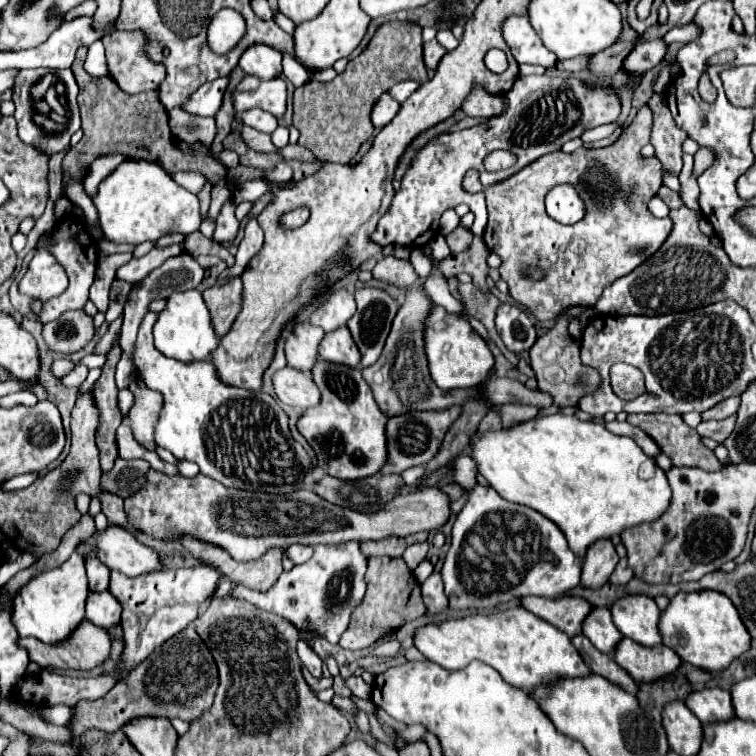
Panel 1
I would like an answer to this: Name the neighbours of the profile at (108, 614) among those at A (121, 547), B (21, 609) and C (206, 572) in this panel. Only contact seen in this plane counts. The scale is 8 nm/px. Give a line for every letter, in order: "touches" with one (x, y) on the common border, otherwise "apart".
A: apart
B: touches (84, 606)
C: touches (118, 602)

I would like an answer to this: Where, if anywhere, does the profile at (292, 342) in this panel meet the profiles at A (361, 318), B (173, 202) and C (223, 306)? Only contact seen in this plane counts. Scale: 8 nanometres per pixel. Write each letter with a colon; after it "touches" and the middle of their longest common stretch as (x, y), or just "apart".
A: apart
B: apart
C: apart

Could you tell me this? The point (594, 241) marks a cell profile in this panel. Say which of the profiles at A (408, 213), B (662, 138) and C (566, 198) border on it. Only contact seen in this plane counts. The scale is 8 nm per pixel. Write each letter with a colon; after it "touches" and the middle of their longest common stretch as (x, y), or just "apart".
A: touches (523, 168)
B: touches (653, 121)
C: touches (574, 192)

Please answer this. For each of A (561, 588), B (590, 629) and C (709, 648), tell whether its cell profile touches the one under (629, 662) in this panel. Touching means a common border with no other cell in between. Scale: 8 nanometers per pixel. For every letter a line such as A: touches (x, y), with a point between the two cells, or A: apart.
A: apart
B: touches (616, 645)
C: touches (673, 651)

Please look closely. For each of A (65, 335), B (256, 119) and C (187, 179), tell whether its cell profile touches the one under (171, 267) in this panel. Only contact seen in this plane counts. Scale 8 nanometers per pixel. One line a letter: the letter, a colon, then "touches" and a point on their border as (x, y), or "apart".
A: apart
B: apart
C: apart

